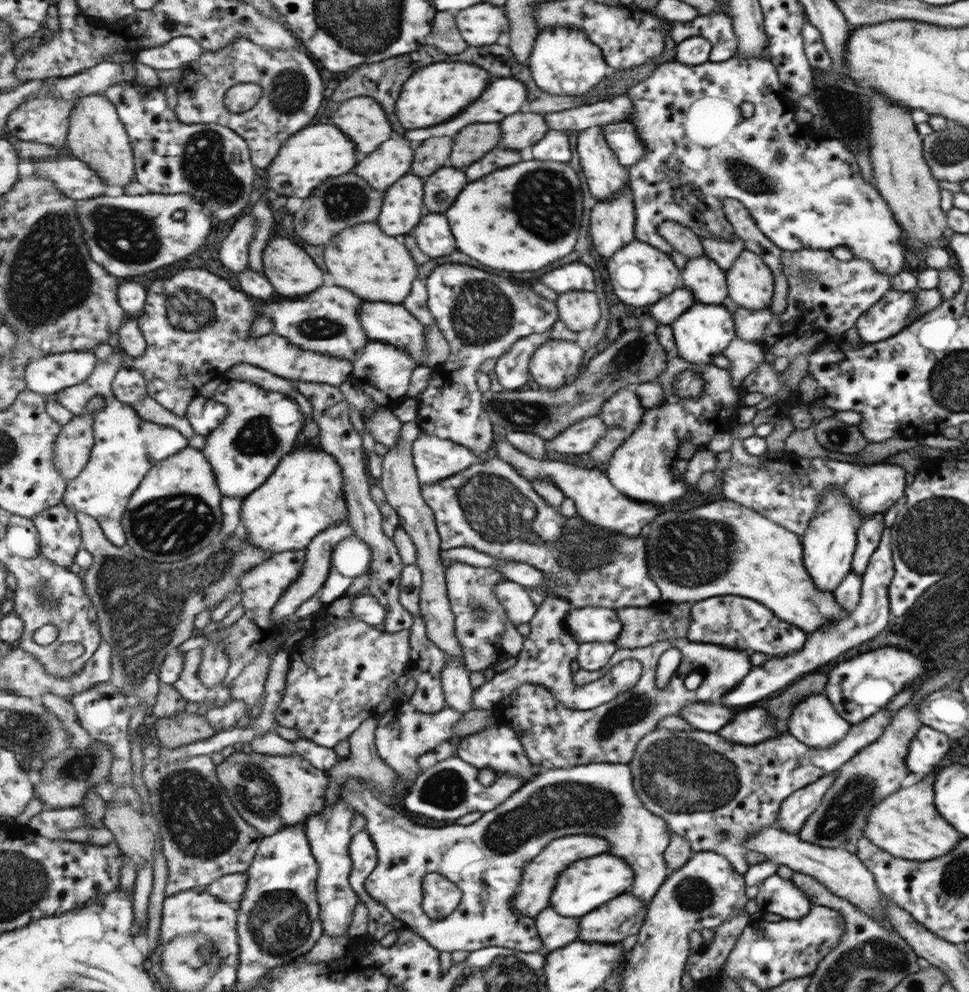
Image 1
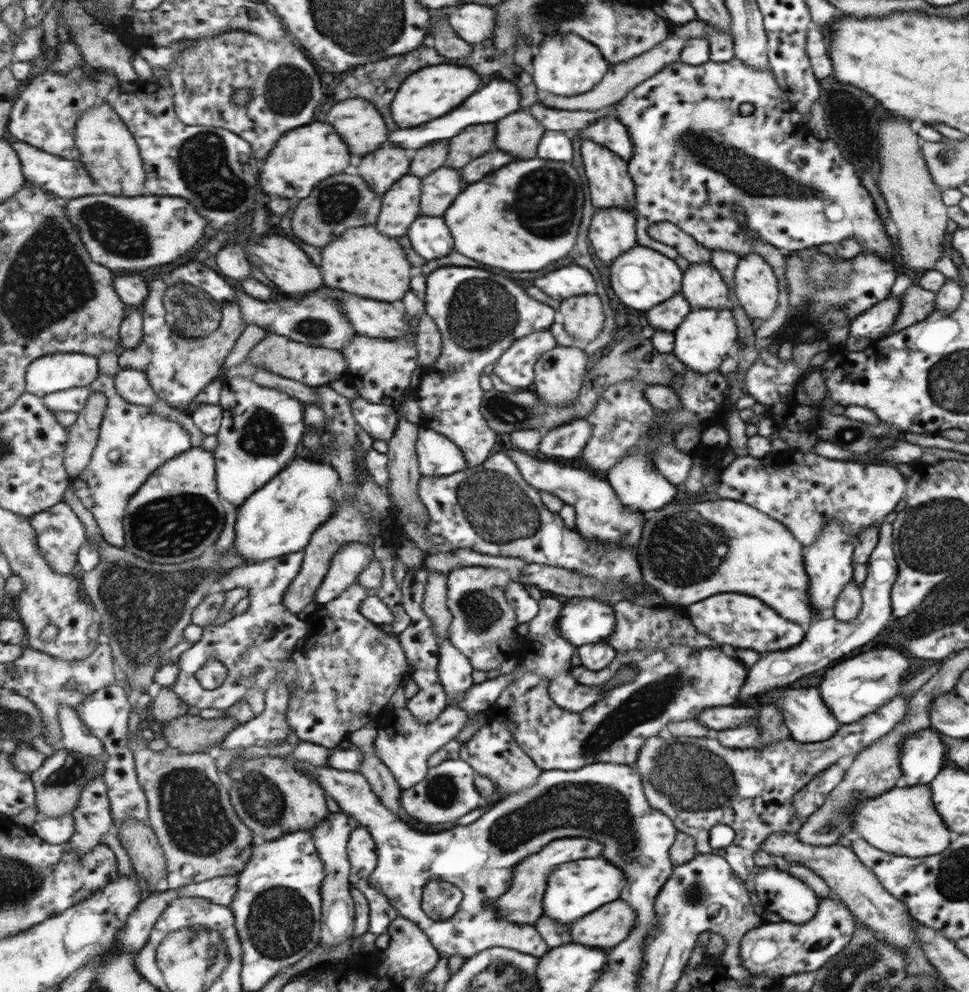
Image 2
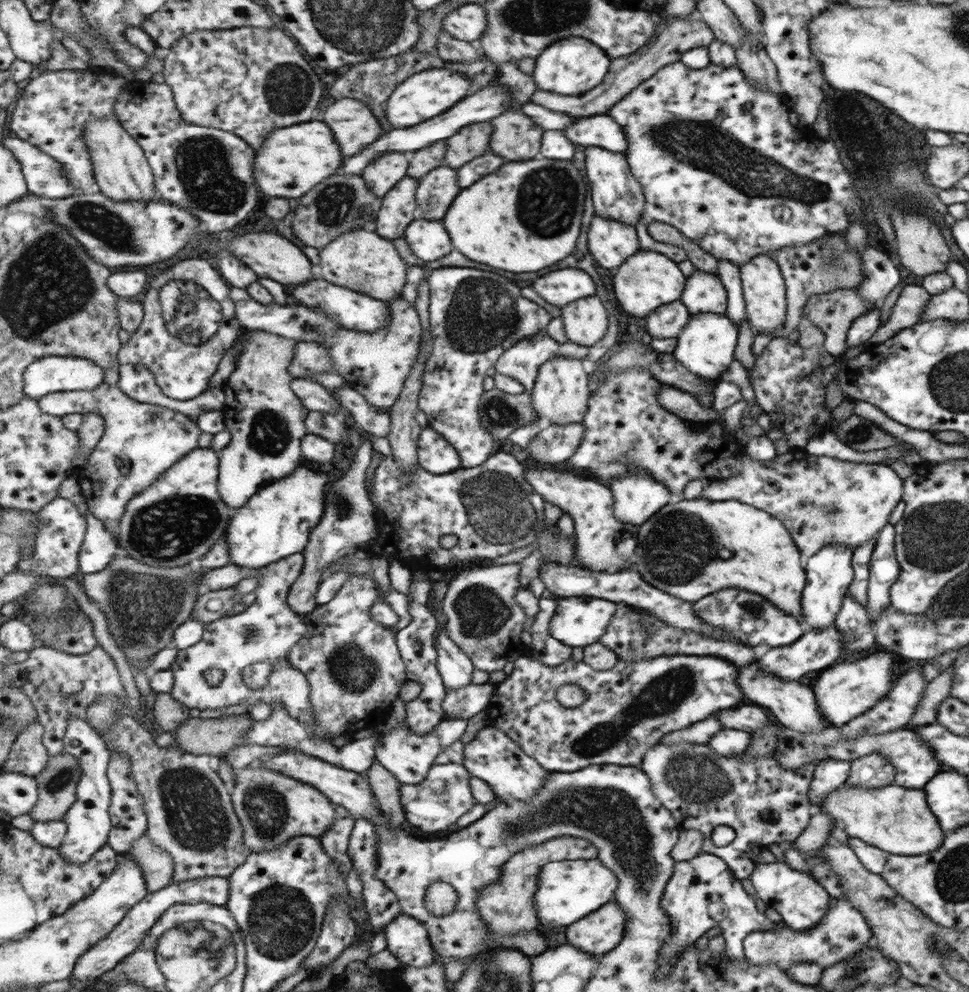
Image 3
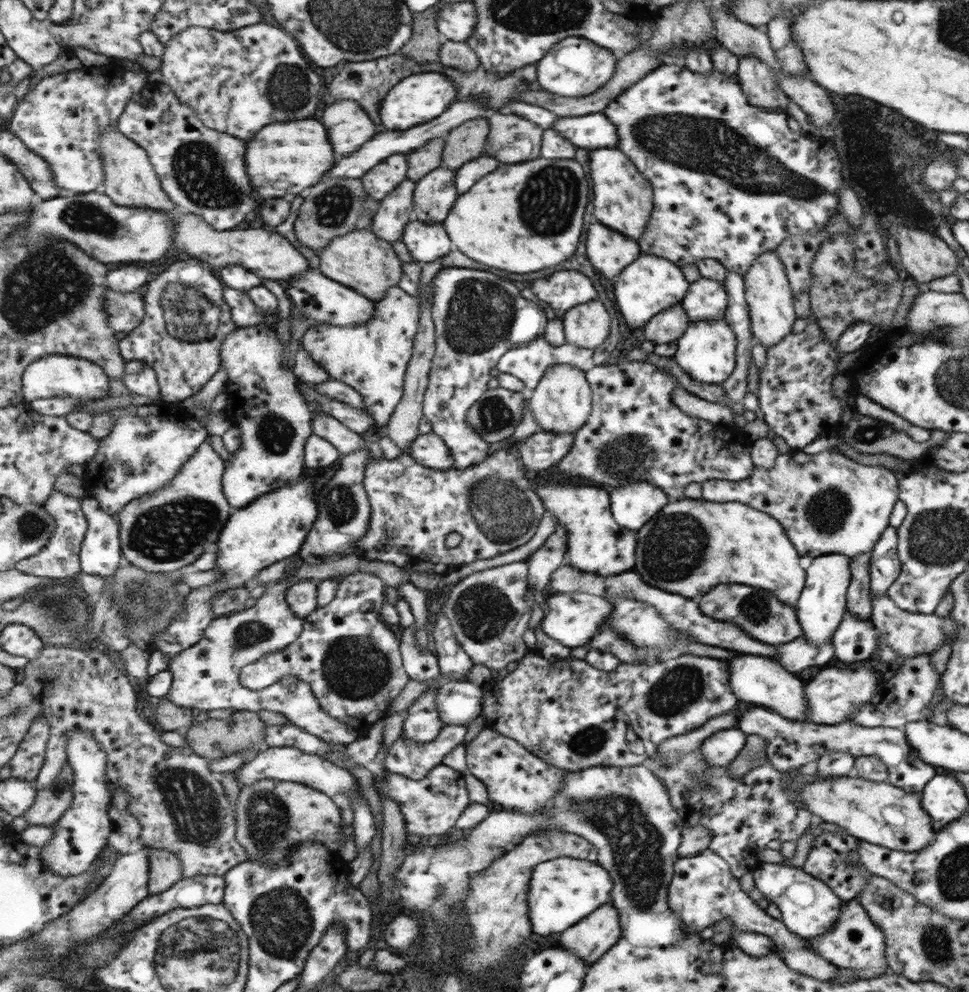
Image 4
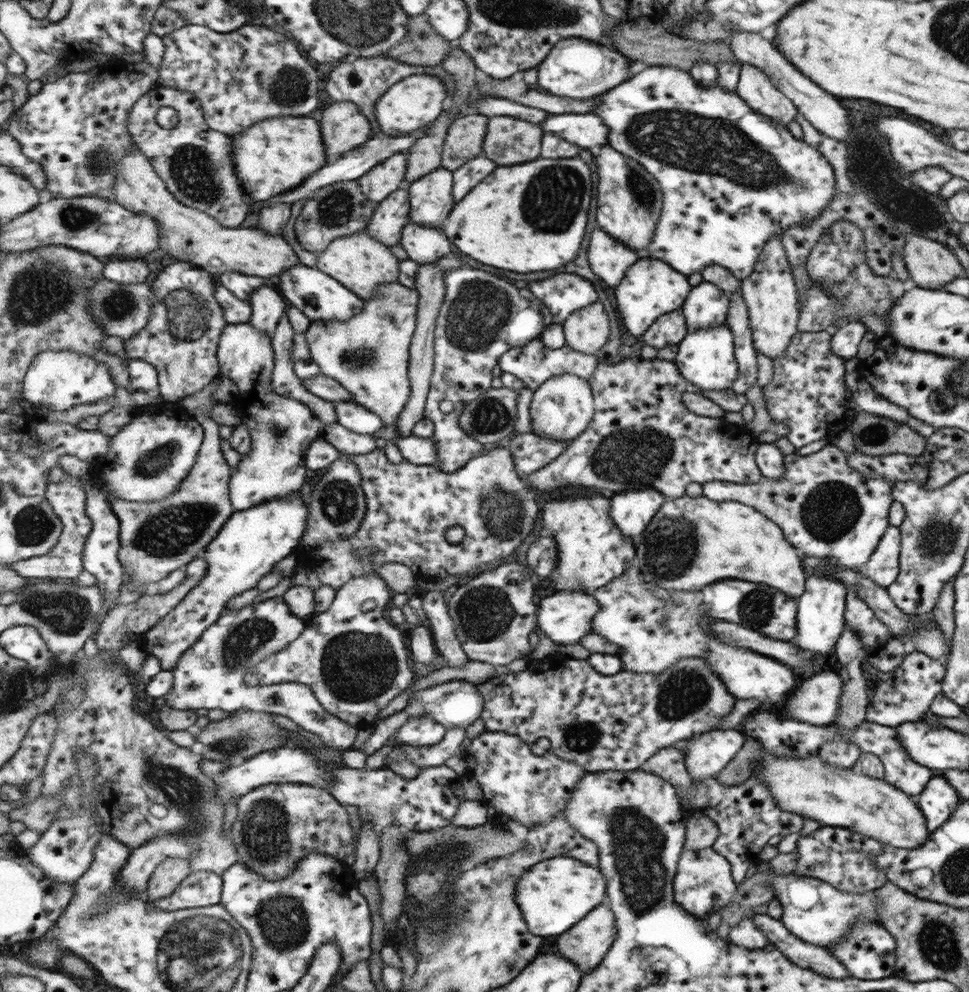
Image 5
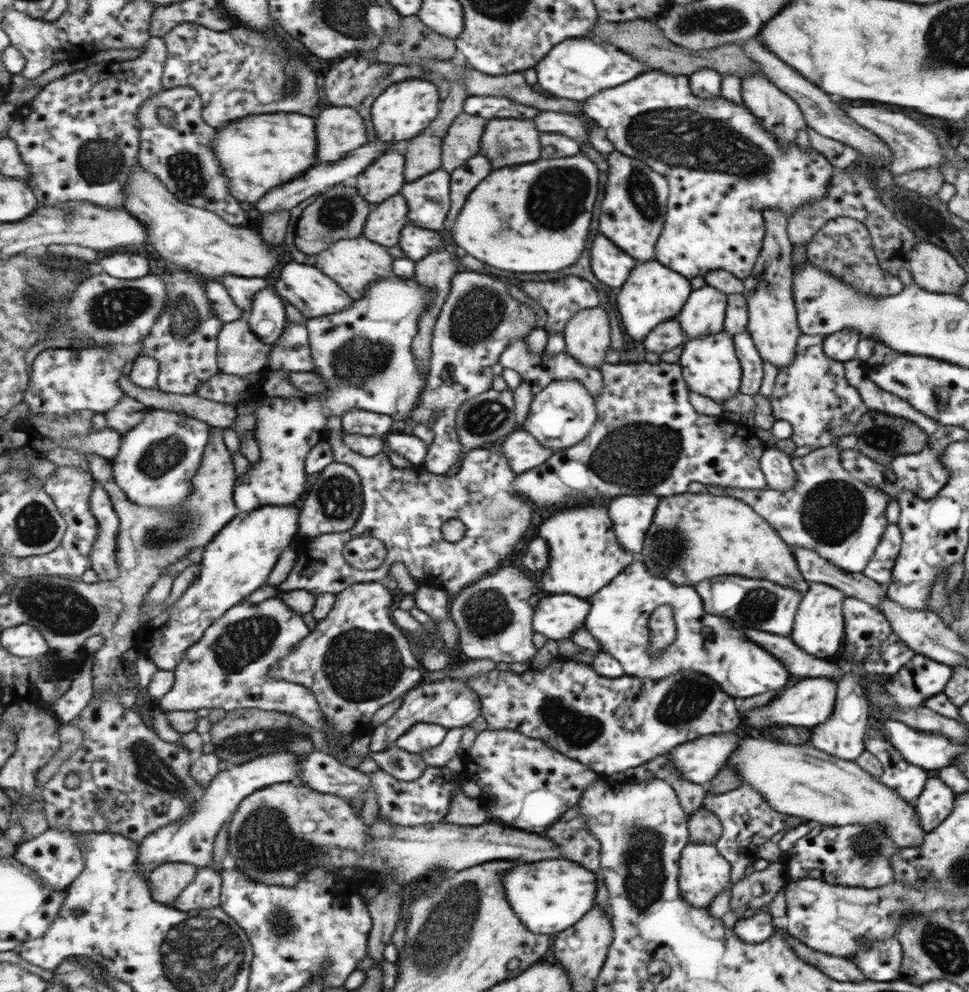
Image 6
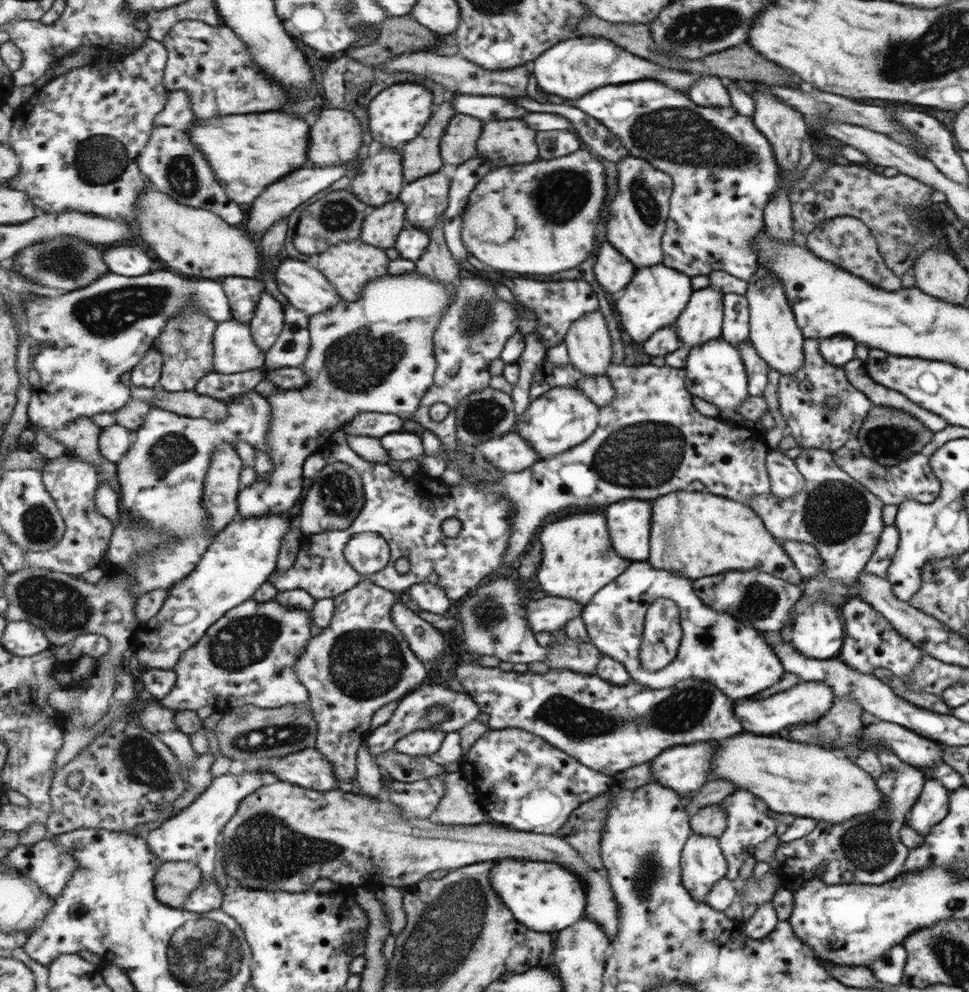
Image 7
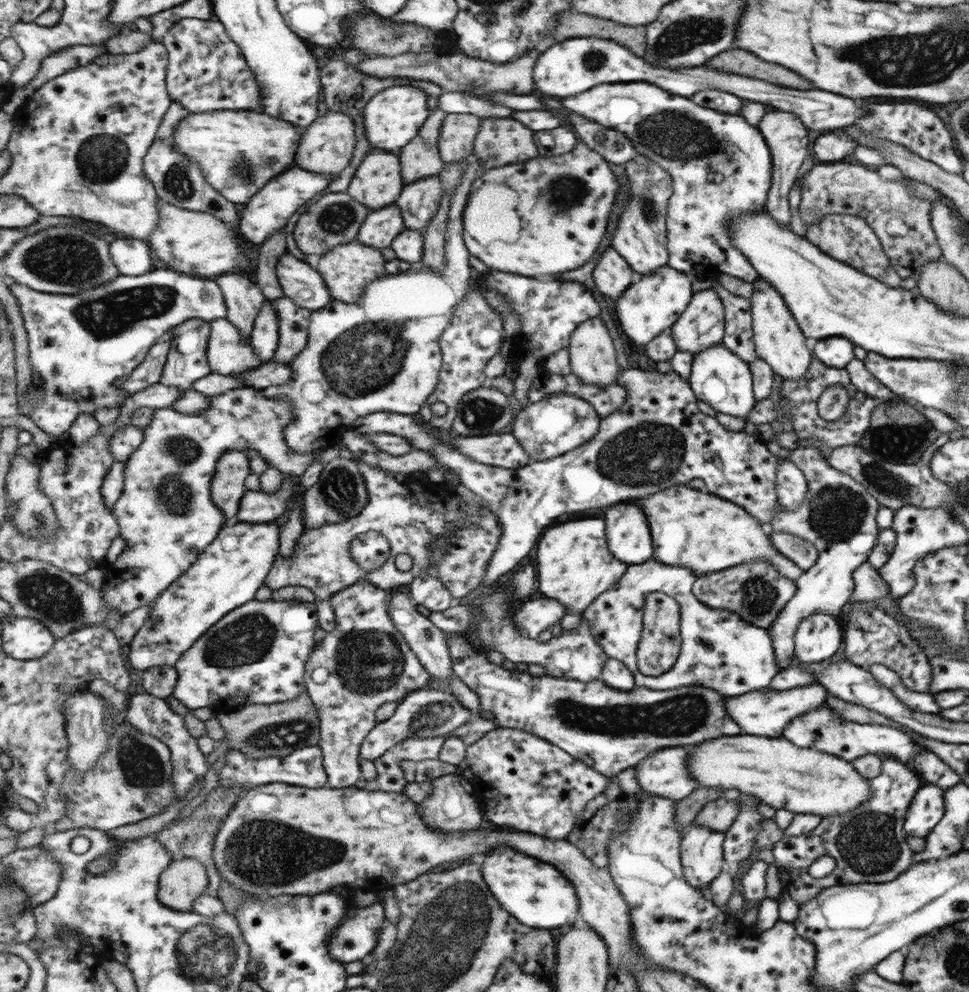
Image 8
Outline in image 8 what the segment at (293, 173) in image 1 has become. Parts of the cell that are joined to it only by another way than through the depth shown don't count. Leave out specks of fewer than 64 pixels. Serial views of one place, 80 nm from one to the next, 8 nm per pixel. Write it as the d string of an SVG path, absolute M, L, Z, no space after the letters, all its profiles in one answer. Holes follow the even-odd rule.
M235 109L190 112L175 131L176 147L200 164L207 180L227 200L244 205L295 162L304 132L267 113Z

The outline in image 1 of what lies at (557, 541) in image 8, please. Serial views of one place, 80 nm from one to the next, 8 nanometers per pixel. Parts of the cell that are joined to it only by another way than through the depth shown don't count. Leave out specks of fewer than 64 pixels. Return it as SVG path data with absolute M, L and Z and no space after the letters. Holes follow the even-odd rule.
M506 436L497 437L495 441L496 457L507 461L531 482L541 477L550 478L564 497L569 497L573 500L576 515L590 525L607 529L609 532L613 531L634 537L641 534L641 529L657 516L659 506L653 506L653 503L639 502L631 500L631 497L626 497L611 484L609 478L605 478L605 474L601 470L577 468L577 466L569 466L568 464L563 464L563 462L539 461L515 448Z

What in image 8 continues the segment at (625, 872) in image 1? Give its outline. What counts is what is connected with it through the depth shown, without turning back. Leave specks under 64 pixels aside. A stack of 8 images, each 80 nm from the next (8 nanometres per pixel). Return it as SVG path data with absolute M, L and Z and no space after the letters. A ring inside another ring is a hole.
M511 847L494 848L484 856L483 878L490 886L491 894L521 924L535 926L555 932L561 927L578 922L581 905L575 887L562 876L553 865L540 862L531 855L523 854Z

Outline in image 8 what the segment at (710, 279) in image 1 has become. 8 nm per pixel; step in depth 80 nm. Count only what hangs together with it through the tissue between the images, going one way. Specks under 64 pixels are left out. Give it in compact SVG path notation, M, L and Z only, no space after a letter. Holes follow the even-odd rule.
M711 288L693 292L693 298L689 300L668 333L673 339L676 351L689 352L693 356L706 351L707 348L721 345L725 335L725 306L718 293Z

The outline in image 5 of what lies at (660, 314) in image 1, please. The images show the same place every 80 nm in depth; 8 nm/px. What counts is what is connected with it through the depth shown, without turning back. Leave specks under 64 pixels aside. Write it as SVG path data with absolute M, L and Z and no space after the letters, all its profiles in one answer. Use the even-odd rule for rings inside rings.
M675 310L659 316L640 339L645 345L661 350L665 346L677 345L685 334L685 320L679 310Z

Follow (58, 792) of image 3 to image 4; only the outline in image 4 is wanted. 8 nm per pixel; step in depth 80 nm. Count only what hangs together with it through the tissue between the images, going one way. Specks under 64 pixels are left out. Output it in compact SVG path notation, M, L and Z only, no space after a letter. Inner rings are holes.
M68 762L51 787L38 787L35 804L23 815L30 826L53 826L59 821L74 800L74 770Z

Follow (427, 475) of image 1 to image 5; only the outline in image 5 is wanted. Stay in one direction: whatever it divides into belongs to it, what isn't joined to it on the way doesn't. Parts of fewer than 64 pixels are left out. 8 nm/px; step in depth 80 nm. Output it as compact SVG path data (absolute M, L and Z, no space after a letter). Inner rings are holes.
M411 435L407 438L394 438L395 445L399 448L402 457L411 464L421 465L437 465L439 456L437 456L438 446L434 437L421 438Z

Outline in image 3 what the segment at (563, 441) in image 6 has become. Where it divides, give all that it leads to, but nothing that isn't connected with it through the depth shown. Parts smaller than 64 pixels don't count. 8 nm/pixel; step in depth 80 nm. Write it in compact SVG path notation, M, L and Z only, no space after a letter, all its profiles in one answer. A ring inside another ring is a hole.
M553 356L537 370L535 388L531 391L532 405L539 418L547 418L551 425L581 422L590 400L588 366L577 358Z

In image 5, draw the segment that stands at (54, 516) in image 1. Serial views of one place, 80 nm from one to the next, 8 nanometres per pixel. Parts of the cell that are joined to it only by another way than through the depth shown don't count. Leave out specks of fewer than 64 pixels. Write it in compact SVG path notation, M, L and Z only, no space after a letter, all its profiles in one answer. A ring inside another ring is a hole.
M72 476L72 478L63 482L50 483L45 497L64 522L64 529L58 543L53 545L47 554L34 556L27 560L20 560L11 566L21 576L33 580L59 579L70 582L75 581L85 571L82 558L85 554L87 539L90 538L90 532L94 527L93 521L86 511L87 491L85 486L87 483L88 478L84 479L79 476Z

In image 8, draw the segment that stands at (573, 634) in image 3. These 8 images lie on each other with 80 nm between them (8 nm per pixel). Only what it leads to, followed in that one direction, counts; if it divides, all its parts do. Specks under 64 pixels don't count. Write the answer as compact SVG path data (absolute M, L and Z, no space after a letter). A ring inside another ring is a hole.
M544 597L531 600L514 613L516 628L519 627L524 635L535 639L539 632L551 629L555 622L560 622L566 612L555 600Z

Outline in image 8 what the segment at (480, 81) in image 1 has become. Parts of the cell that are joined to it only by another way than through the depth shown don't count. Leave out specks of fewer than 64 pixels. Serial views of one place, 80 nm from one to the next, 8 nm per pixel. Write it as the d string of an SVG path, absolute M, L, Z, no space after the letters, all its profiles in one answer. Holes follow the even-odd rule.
M394 86L386 88L367 104L365 120L367 134L375 148L385 148L389 152L400 153L403 147L419 136L419 130L426 124L431 113L430 96L423 86Z

